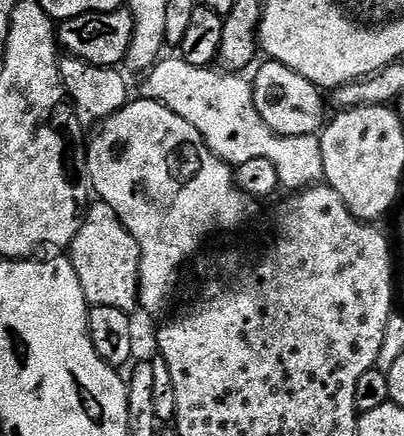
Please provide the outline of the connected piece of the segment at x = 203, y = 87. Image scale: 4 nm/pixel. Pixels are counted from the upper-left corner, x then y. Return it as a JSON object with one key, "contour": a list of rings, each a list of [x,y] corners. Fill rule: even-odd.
{"contour":[[[180,58],[162,60],[146,76],[141,95],[155,100],[168,110],[180,114],[184,122],[192,122],[204,138],[204,142],[225,164],[237,166],[251,158],[268,158],[276,166],[279,185],[287,193],[313,188],[324,180],[324,154],[322,142],[317,135],[286,137],[274,133],[253,102],[253,86],[245,75],[217,67],[188,66]]]}

